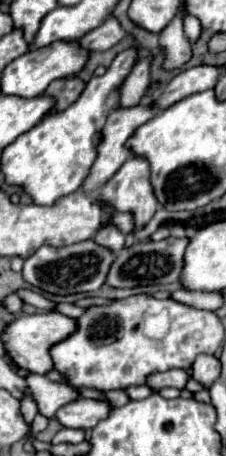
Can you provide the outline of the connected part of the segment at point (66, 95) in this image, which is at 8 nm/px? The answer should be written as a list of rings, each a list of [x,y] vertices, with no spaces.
[[[68,78],[68,80],[54,80],[46,94],[48,96],[54,96],[56,98],[56,106],[54,106],[54,112],[56,110],[64,110],[68,104],[72,104],[80,92],[84,88],[84,82],[80,78]]]

